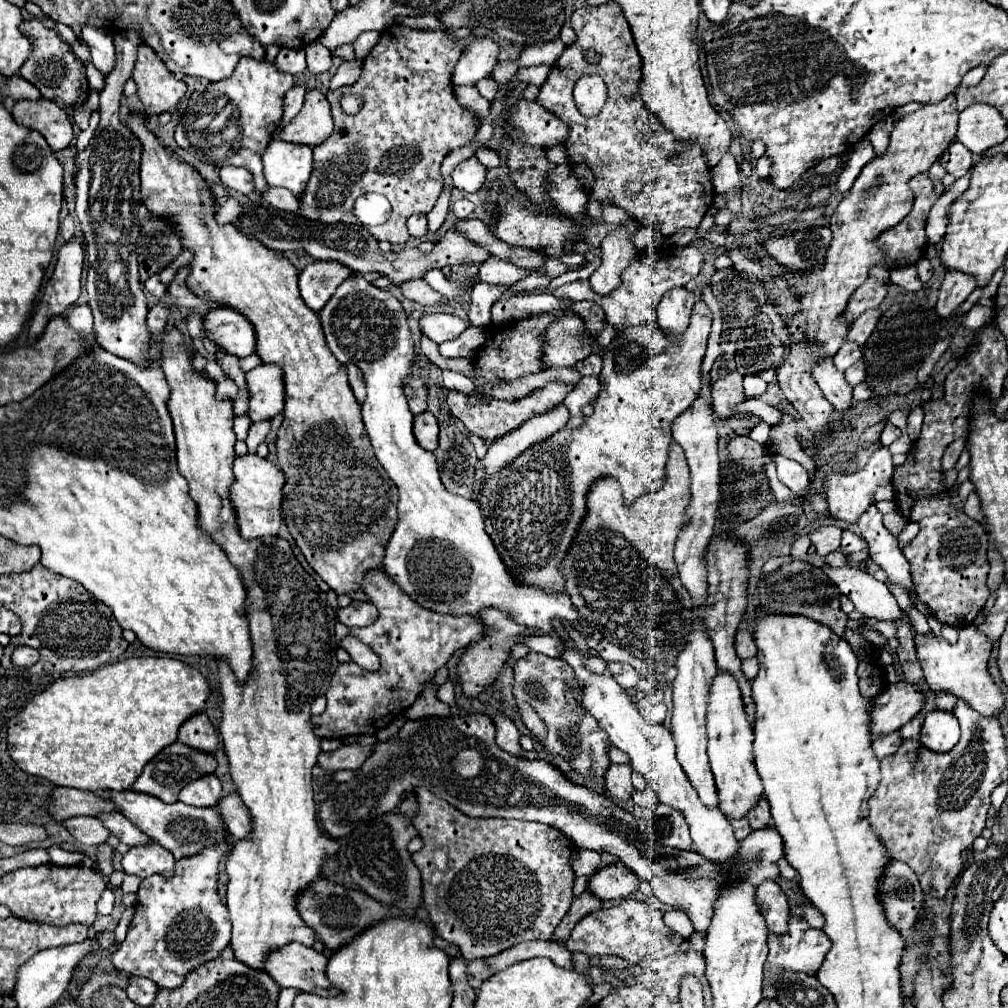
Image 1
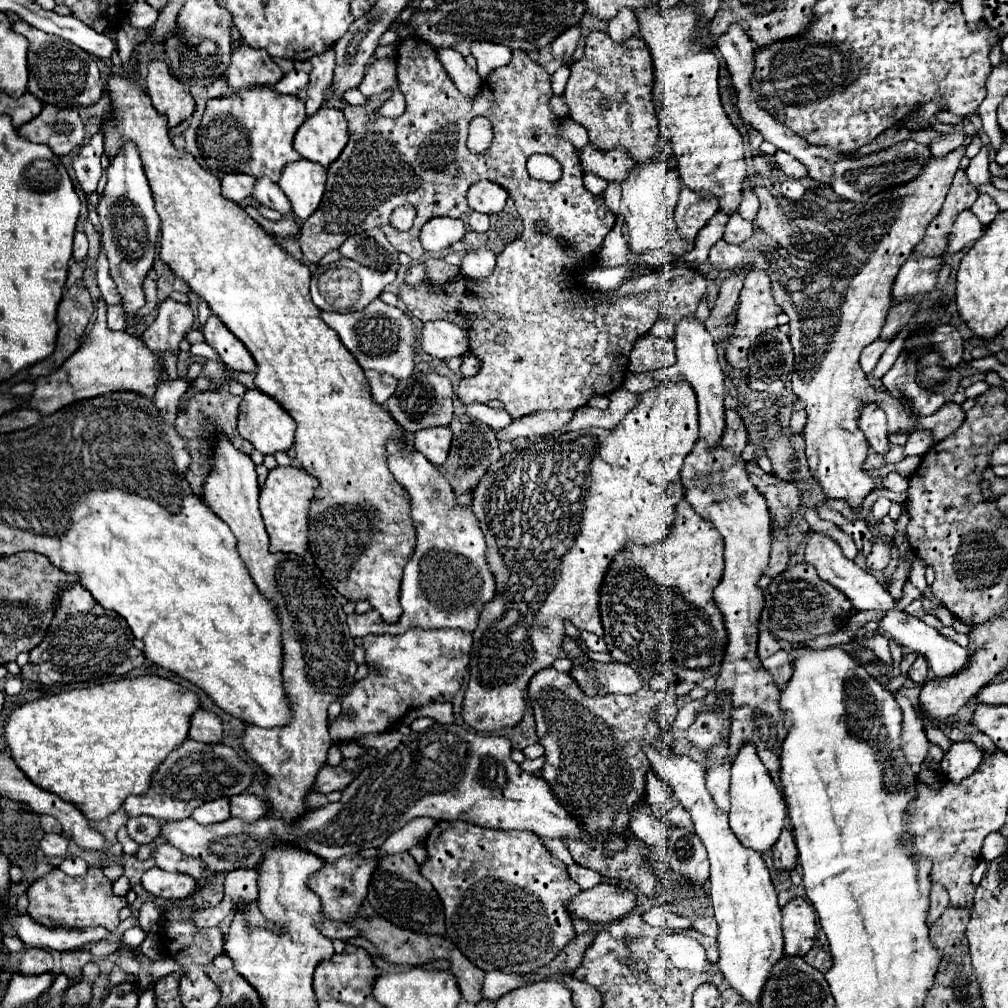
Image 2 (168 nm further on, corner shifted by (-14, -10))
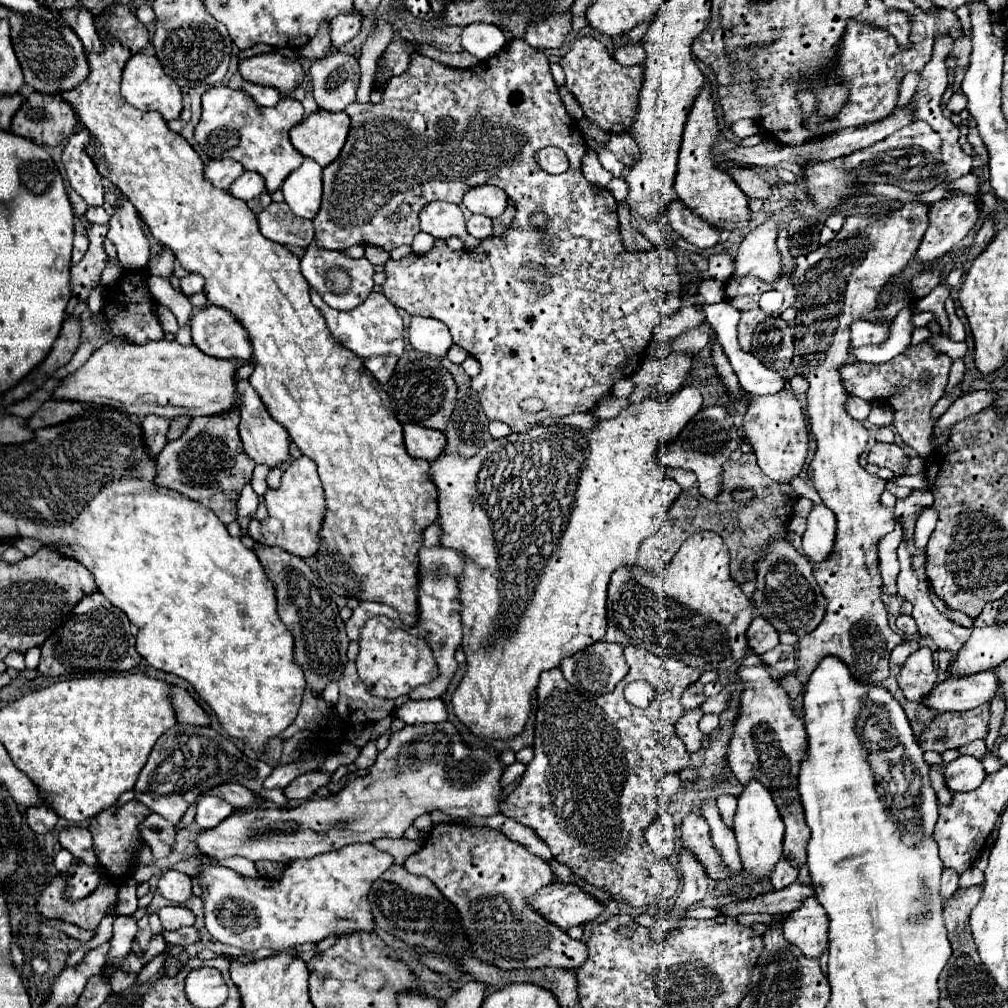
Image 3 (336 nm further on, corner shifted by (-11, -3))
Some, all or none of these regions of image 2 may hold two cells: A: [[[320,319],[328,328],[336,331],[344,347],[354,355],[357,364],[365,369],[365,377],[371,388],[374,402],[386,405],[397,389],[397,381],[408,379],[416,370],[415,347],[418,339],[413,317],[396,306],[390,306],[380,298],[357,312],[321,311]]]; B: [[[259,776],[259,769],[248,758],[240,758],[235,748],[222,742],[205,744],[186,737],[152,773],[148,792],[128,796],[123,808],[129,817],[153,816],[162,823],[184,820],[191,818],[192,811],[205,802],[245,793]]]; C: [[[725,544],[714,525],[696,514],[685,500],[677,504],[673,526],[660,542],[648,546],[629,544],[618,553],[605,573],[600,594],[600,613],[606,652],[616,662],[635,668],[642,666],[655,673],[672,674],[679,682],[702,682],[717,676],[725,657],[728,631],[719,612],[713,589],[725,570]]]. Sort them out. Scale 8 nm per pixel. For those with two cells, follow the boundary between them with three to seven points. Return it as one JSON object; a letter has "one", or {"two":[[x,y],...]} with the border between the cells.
{"A":{"two":[[365,369],[371,368],[387,373],[397,380]]},"B":"one","C":"one"}

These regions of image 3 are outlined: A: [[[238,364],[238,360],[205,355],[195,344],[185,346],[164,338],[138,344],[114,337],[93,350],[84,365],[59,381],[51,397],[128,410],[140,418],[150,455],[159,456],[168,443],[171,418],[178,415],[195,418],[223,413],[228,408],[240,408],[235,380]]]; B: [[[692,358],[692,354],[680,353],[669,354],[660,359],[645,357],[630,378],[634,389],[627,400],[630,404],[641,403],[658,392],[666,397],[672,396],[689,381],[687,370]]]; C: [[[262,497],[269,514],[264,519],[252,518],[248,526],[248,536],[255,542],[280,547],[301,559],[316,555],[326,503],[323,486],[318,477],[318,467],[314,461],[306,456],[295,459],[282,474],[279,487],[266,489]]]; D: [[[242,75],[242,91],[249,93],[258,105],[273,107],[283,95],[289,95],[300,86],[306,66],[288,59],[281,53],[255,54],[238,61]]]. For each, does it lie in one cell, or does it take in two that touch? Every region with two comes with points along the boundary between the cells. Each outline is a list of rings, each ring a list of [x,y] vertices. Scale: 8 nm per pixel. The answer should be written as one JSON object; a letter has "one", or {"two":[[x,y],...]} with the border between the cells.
{"A":{"two":[[140,418],[149,413],[160,413],[170,418]]},"B":"one","C":"one","D":{"two":[[244,81],[247,80],[254,84],[272,85],[277,87],[283,94]]}}

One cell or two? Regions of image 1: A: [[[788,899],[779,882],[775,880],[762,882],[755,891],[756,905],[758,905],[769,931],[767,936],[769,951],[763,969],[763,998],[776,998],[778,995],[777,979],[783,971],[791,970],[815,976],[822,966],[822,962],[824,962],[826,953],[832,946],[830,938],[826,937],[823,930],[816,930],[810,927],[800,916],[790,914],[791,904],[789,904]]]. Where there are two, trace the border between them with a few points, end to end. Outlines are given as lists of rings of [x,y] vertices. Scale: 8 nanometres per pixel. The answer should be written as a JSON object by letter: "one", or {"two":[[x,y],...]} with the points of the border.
{"A":{"two":[[791,915],[788,918],[786,930],[783,933],[769,933]]}}

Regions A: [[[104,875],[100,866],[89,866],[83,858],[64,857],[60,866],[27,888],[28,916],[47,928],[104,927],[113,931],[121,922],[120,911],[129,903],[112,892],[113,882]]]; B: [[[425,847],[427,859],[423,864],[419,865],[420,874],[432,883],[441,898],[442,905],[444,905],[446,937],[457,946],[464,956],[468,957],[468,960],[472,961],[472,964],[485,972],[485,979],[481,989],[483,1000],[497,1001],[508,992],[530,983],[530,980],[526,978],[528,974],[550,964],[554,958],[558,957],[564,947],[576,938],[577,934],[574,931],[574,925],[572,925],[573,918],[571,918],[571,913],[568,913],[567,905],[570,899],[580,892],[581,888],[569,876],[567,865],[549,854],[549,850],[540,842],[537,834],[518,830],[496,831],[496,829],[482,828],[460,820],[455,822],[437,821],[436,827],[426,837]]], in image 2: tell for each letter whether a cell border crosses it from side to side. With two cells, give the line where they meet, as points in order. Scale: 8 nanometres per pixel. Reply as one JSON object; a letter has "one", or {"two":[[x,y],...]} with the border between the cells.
{"A":{"two":[[89,866],[79,876],[68,875],[57,867]]},"B":{"two":[[485,973],[490,970],[498,970],[525,976]]}}

